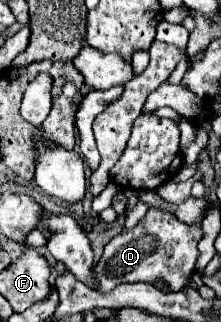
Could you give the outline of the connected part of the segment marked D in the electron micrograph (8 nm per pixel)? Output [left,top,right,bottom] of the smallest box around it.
[94,209,202,291]

